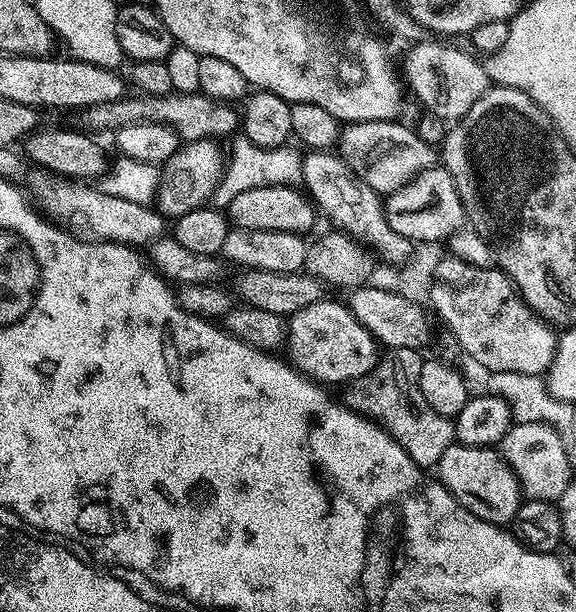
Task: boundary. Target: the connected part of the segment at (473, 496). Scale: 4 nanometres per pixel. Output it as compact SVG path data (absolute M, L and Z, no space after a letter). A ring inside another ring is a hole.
M452 444L445 448L437 467L437 480L455 497L461 508L494 526L506 527L514 523L517 508L524 501L513 468L498 449L489 446Z

